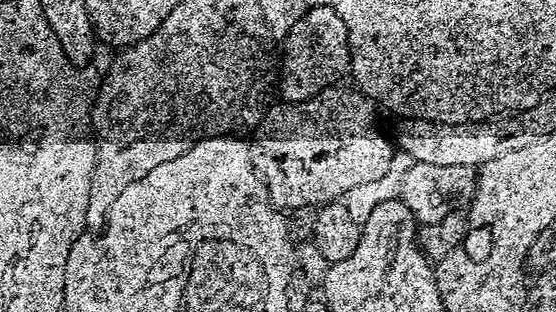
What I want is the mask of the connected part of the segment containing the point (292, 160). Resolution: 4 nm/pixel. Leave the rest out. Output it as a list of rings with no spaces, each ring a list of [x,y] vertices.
[[[334,85],[305,103],[282,102],[265,112],[251,150],[255,169],[278,208],[318,208],[379,182],[392,169],[395,143],[377,124],[378,108],[360,89],[350,87]]]

